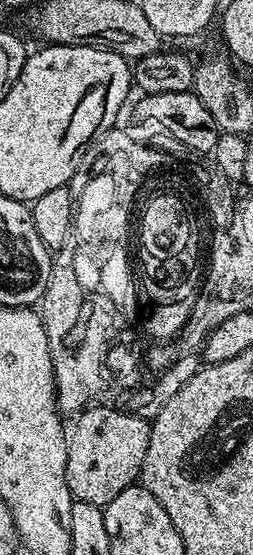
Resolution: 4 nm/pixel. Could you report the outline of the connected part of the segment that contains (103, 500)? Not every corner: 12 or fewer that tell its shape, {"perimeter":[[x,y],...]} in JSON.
{"perimeter":[[83,408],[66,442],[75,501],[106,506],[139,480],[150,421]]}

